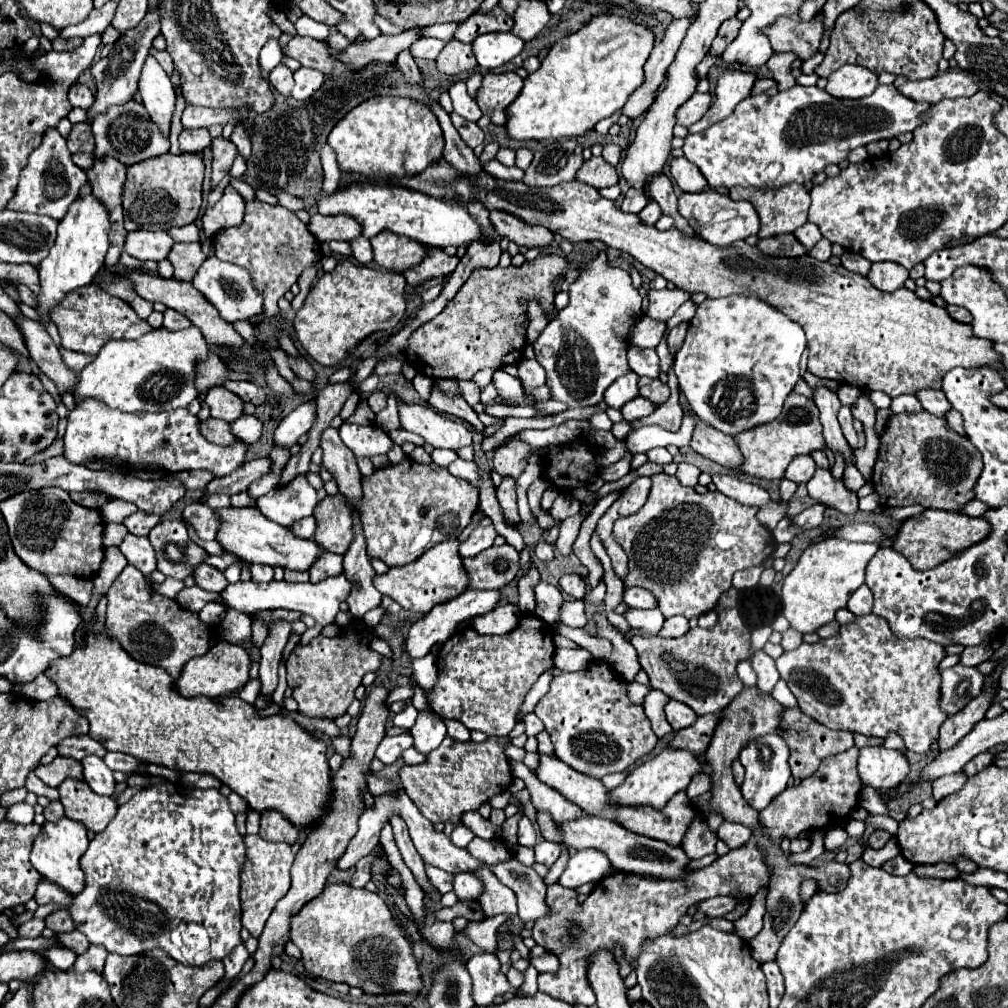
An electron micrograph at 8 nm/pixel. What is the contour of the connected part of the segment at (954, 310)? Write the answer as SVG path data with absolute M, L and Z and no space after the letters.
M948 305L948 307L946 307L946 311L950 313L950 317L952 317L952 319L956 319L956 321L960 321L960 323L970 323L970 321L972 321L972 315L970 315L970 313L968 313L968 309L964 309L964 307Z

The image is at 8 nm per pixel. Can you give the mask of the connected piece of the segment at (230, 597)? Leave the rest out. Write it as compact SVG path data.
M344 573L336 575L336 577L328 577L320 583L288 583L288 581L272 581L272 583L254 583L254 581L238 581L228 585L222 591L222 601L246 615L252 615L256 611L262 609L290 609L290 611L298 611L302 615L312 615L318 625L308 628L301 636L300 643L297 646L308 644L313 637L320 633L320 629L328 623L334 621L336 613L340 611L340 603L348 599L348 593L352 591L352 581L348 581L348 577L344 577Z

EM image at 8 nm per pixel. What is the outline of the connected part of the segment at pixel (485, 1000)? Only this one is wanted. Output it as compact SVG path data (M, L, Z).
M478 953L466 961L466 969L472 975L472 999L476 1005L490 1005L494 997L516 989L508 983L506 975L500 973L500 961L496 955Z

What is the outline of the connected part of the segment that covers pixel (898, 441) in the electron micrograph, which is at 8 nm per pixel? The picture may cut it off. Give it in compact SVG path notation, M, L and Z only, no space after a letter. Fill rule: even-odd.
M898 413L892 415L888 421L886 431L880 435L880 451L874 465L872 485L874 491L880 495L880 507L904 507L912 503L922 503L924 507L932 509L946 509L956 511L966 501L974 499L972 487L980 477L982 461L978 449L968 441L968 437L960 437L956 431L948 429L948 423L932 413Z

